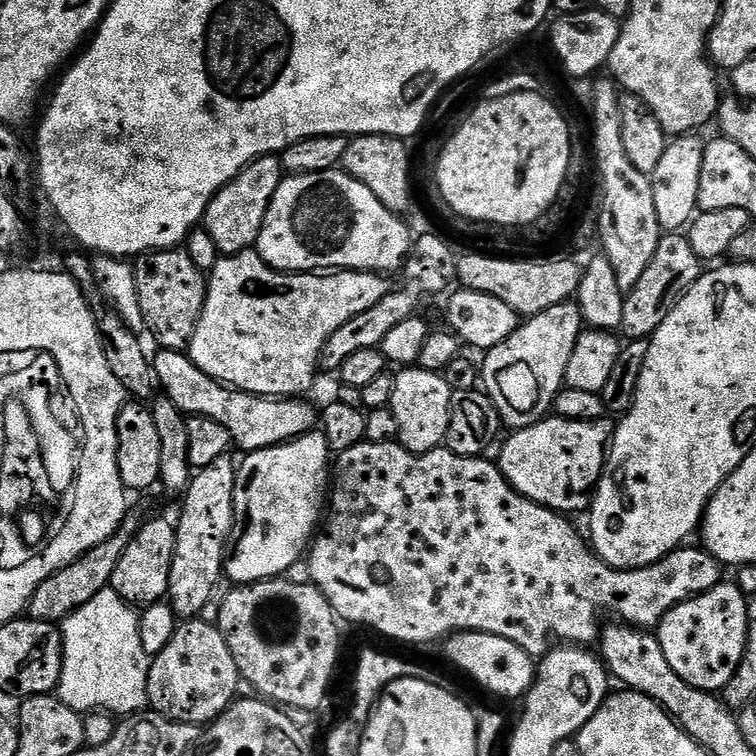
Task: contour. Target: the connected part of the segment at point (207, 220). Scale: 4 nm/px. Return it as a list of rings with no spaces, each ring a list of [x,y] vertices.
[[[275,155],[261,156],[259,160],[252,161],[247,168],[242,169],[226,187],[212,197],[208,209],[204,211],[202,228],[221,253],[247,252],[255,245],[264,224],[264,215],[268,213],[281,179],[281,161]]]

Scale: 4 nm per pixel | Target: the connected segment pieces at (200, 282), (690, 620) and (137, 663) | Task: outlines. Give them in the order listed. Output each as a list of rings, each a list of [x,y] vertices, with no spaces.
[[[177,246],[143,253],[134,264],[134,282],[138,290],[138,306],[142,306],[143,327],[148,328],[161,349],[187,349],[206,302],[206,273],[194,266],[188,251]]]
[[[735,582],[713,583],[704,592],[692,596],[686,602],[676,604],[660,619],[654,634],[660,639],[662,654],[670,662],[674,674],[690,686],[703,692],[719,693],[744,657],[748,641],[746,610],[749,597]]]
[[[111,586],[94,594],[86,606],[62,621],[64,657],[58,699],[81,714],[111,714],[116,718],[145,711],[148,703],[150,657],[142,646],[140,612]]]

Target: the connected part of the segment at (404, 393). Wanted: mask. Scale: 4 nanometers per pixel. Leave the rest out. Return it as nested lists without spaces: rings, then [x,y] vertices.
[[[408,366],[395,373],[390,407],[398,422],[398,443],[403,448],[417,454],[432,452],[447,441],[452,393],[441,373],[419,366]]]

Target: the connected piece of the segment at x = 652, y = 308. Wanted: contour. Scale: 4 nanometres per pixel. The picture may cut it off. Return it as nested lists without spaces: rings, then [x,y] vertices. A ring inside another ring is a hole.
[[[661,235],[658,250],[654,250],[654,258],[650,258],[650,266],[646,266],[642,278],[638,278],[634,290],[627,292],[624,297],[619,331],[625,332],[629,341],[651,338],[658,326],[666,322],[666,314],[670,314],[672,307],[701,274],[702,262],[698,254],[694,254],[694,246],[690,246],[687,235]]]

